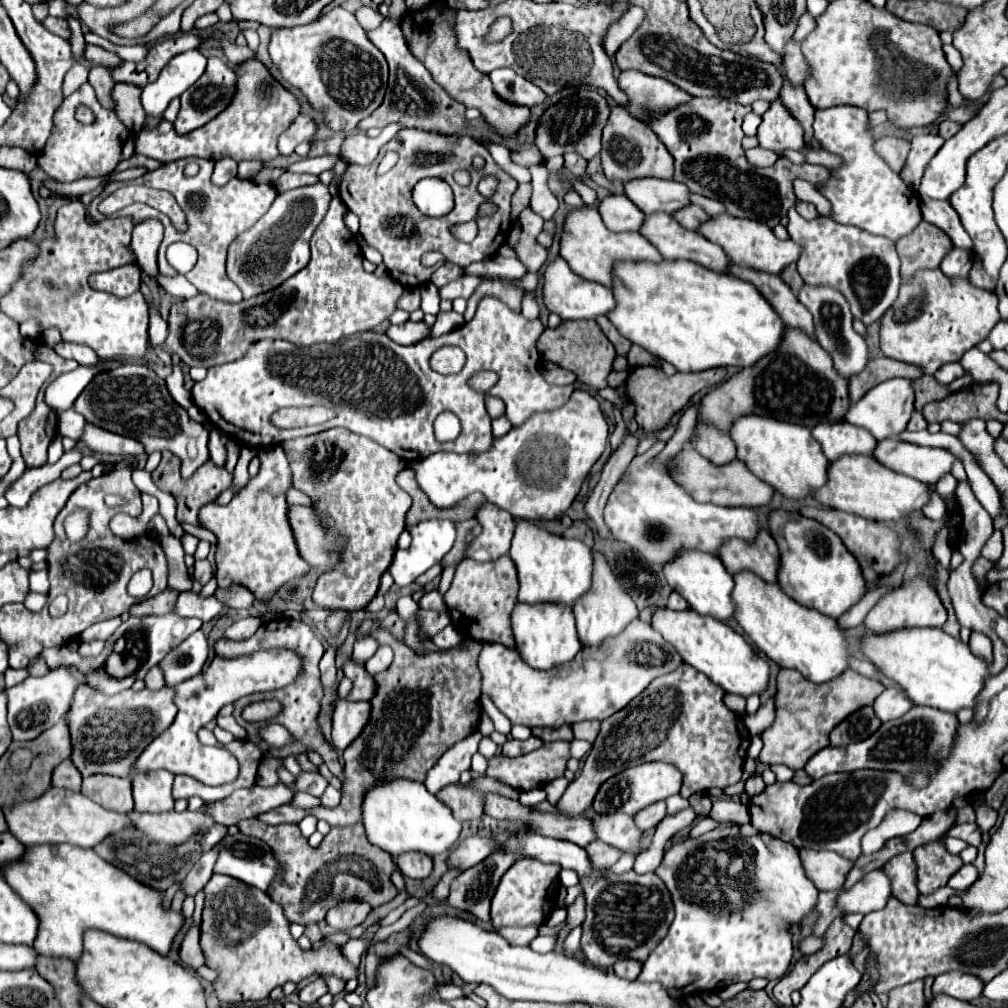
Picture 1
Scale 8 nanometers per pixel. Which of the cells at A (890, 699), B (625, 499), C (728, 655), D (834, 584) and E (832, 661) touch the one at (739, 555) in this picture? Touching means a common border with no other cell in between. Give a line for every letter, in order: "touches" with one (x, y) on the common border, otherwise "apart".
A: apart
B: touches (734, 537)
C: apart
D: touches (778, 551)
E: touches (756, 576)

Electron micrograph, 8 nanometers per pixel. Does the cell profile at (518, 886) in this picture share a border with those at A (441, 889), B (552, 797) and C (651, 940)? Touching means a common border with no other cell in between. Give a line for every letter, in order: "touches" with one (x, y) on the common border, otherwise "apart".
A: apart
B: apart
C: touches (540, 861)

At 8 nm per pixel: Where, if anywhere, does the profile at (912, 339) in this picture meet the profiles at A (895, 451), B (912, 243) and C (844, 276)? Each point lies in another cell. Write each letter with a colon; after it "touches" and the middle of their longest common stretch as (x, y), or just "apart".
A: apart
B: touches (918, 270)
C: touches (893, 302)

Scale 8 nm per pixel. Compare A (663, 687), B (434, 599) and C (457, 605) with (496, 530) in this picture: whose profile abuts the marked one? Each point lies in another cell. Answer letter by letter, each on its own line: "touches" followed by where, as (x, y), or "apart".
A: apart
B: apart
C: touches (486, 562)

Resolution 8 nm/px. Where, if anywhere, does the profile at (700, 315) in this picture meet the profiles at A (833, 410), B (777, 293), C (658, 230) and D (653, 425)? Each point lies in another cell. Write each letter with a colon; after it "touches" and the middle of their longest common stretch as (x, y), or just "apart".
A: touches (766, 354)
B: touches (762, 295)
C: touches (697, 264)
D: touches (702, 370)

